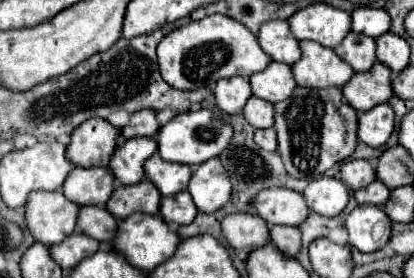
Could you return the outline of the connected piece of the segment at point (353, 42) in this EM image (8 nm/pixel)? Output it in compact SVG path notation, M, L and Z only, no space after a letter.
M350 32L342 44L334 48L334 52L352 66L354 72L366 72L376 62L374 54L374 38L368 38L364 34Z

